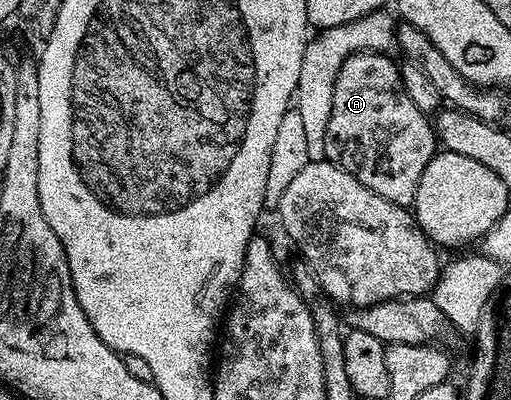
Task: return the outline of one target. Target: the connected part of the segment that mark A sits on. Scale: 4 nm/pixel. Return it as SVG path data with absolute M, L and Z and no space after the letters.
M360 51L346 57L333 87L333 109L326 128L325 157L349 171L366 189L374 189L399 207L411 208L418 181L438 151L434 123L410 101L398 63L387 54Z

